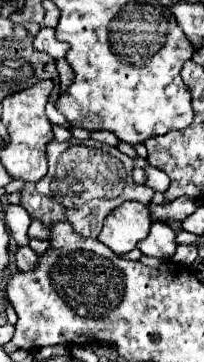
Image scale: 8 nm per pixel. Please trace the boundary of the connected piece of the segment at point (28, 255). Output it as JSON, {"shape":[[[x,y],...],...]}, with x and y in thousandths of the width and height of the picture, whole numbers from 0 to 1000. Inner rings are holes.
{"shape":[[[88,682],[78,732],[98,749],[167,749],[186,738],[186,704],[147,682]]]}

